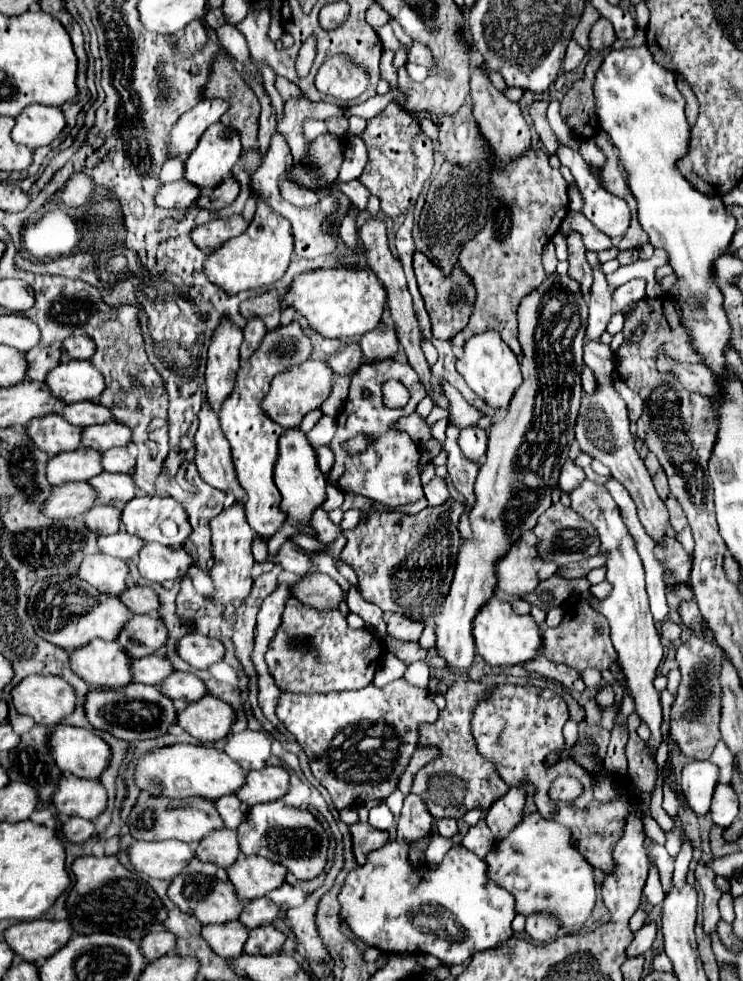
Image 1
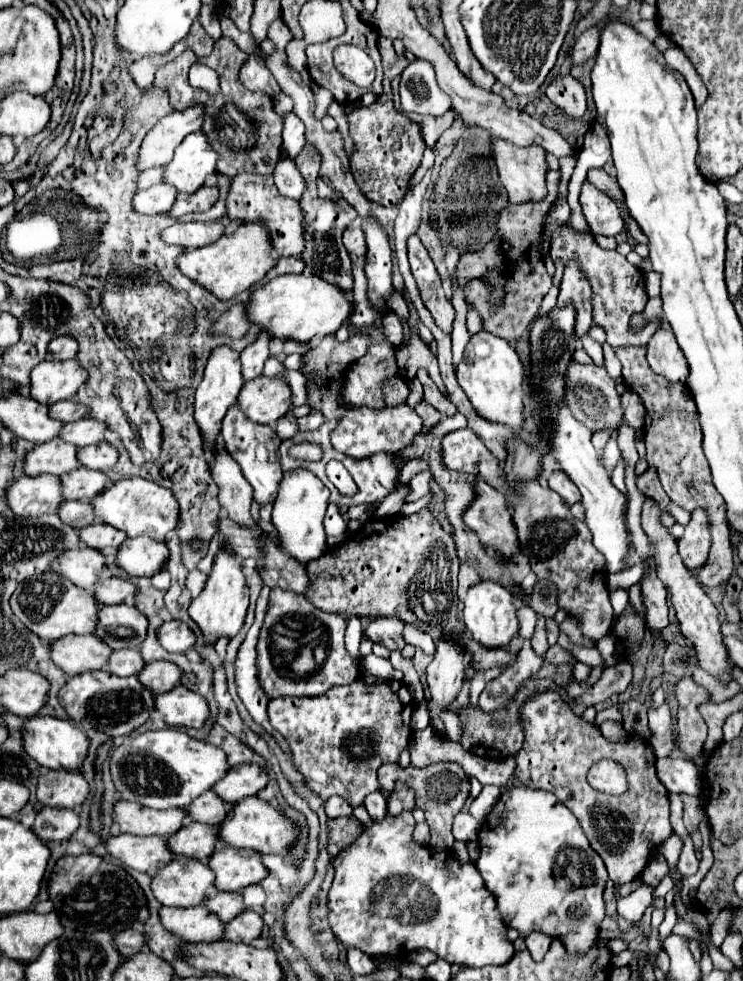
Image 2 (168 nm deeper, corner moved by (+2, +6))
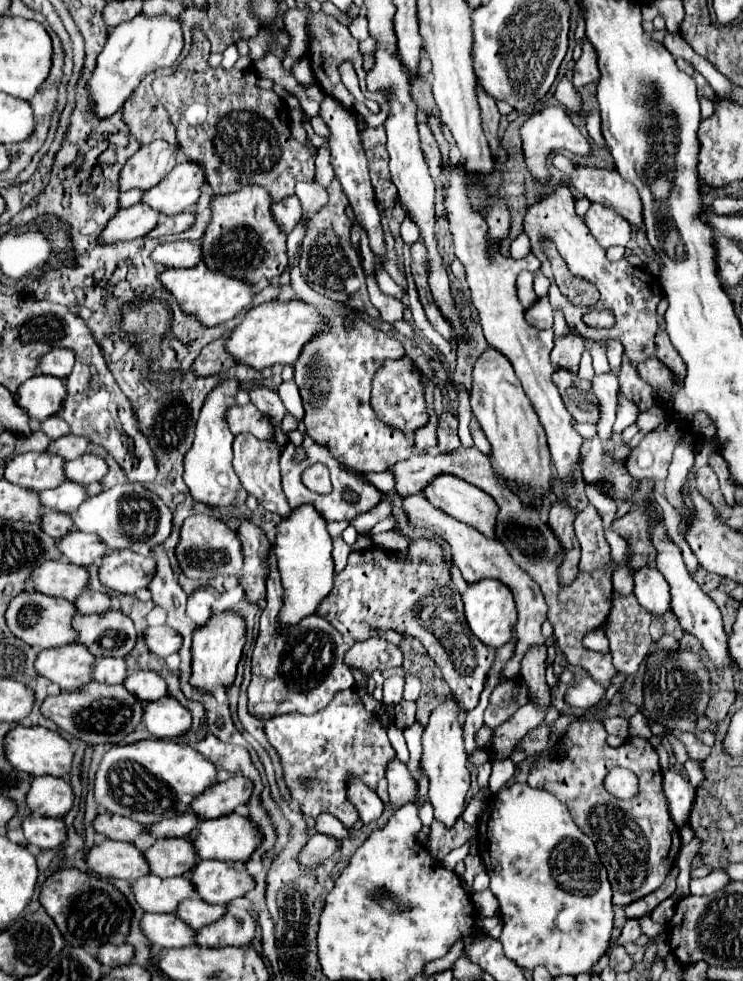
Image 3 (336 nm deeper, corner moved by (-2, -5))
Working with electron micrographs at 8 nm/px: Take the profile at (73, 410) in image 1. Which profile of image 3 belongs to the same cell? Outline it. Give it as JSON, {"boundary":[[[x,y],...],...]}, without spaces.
{"boundary":[[[50,416],[48,420],[44,420],[40,424],[40,430],[48,436],[48,438],[60,438],[64,434],[70,432],[70,428],[66,426],[66,422],[60,416]]]}

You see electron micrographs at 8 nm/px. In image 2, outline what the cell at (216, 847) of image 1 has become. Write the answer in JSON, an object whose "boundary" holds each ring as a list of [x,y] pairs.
{"boundary":[[[194,821],[190,825],[184,825],[176,835],[170,837],[170,849],[176,855],[186,855],[204,863],[216,851],[216,843],[218,825],[204,825]]]}

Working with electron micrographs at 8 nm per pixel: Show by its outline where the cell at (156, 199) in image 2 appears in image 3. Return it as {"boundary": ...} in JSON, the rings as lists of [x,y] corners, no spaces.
{"boundary":[[[136,204],[126,210],[118,210],[118,214],[106,224],[100,234],[100,244],[116,244],[124,240],[134,240],[150,232],[164,216],[156,214],[146,204]]]}

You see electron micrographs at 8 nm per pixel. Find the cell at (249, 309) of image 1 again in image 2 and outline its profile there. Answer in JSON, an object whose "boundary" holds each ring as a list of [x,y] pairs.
{"boundary":[[[234,303],[214,325],[214,331],[224,333],[232,339],[240,339],[248,333],[248,329],[252,327],[248,315],[246,315],[246,305],[244,303]]]}

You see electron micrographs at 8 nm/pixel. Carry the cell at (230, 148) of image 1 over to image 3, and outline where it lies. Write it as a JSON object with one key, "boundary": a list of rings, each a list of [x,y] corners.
{"boundary":[[[194,162],[178,164],[158,186],[144,192],[142,204],[148,204],[160,214],[176,216],[180,212],[192,210],[200,198],[200,186],[204,182],[206,178],[202,166]]]}

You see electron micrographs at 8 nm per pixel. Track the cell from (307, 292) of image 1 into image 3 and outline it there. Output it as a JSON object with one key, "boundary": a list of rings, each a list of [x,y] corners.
{"boundary":[[[272,300],[254,306],[246,312],[240,326],[236,326],[228,336],[226,350],[240,364],[250,366],[254,370],[270,368],[274,364],[294,364],[302,346],[320,330],[322,330],[322,318],[318,318],[314,306],[300,300],[292,300],[288,304]]]}

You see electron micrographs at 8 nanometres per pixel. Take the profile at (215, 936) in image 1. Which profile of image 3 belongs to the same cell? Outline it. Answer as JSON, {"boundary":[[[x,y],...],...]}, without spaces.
{"boundary":[[[144,914],[140,930],[160,948],[182,948],[194,944],[194,930],[174,914]]]}

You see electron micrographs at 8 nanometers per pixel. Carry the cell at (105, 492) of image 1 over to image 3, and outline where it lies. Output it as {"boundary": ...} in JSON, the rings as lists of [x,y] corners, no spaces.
{"boundary":[[[66,480],[62,482],[62,486],[38,492],[38,498],[44,510],[54,510],[54,512],[64,512],[74,516],[78,506],[86,500],[86,492],[84,492],[84,486],[78,486],[76,482]]]}

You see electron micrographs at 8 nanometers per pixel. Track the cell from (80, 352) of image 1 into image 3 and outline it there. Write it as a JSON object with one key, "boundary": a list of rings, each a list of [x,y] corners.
{"boundary":[[[66,348],[50,350],[38,362],[38,368],[42,374],[56,376],[56,378],[66,378],[70,374],[72,366],[74,366],[74,352],[66,350]]]}

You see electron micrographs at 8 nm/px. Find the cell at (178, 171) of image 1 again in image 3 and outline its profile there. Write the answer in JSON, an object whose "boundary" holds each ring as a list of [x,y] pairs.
{"boundary":[[[128,190],[128,192],[122,192],[120,194],[120,200],[118,200],[118,206],[120,208],[130,208],[134,204],[138,204],[142,200],[142,190]]]}

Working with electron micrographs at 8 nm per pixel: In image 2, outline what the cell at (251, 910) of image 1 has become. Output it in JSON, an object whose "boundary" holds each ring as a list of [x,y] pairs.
{"boundary":[[[222,891],[210,893],[210,897],[206,899],[206,907],[214,911],[224,923],[228,923],[230,919],[234,919],[234,915],[240,915],[246,909],[240,893],[222,893]]]}

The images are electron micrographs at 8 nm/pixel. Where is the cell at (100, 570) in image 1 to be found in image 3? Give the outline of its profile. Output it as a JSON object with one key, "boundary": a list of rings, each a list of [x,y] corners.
{"boundary":[[[46,560],[34,568],[30,580],[34,582],[34,588],[38,592],[74,602],[78,594],[86,590],[88,572],[84,566],[74,566],[62,560]]]}

